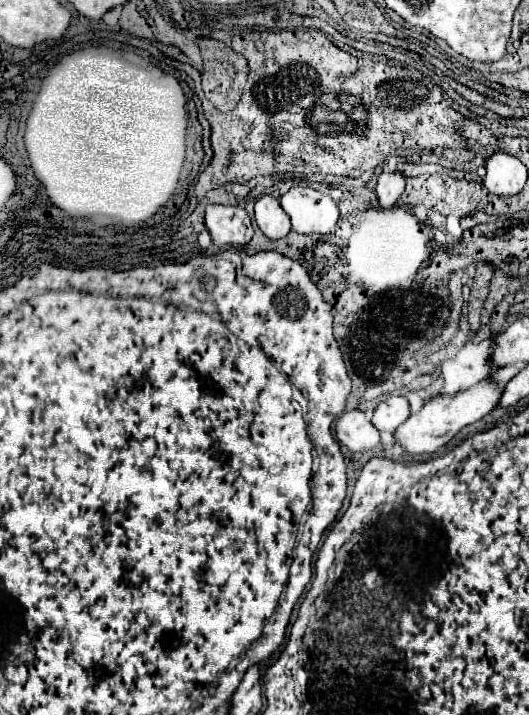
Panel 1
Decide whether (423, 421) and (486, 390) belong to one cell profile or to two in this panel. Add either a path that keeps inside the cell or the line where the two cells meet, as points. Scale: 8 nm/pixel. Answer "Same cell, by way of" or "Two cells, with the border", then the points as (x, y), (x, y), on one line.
Same cell, by way of (454, 415)

